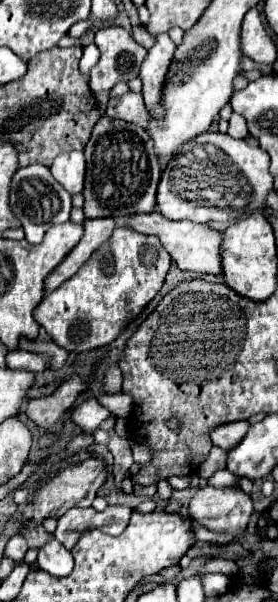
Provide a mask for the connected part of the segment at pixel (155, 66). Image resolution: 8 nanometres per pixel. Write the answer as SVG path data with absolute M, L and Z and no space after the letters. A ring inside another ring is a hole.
M158 34L156 44L148 50L146 60L142 62L140 68L140 78L142 78L142 94L146 108L154 118L162 118L162 86L166 82L166 74L170 68L170 62L174 58L176 44L170 40L168 34Z

